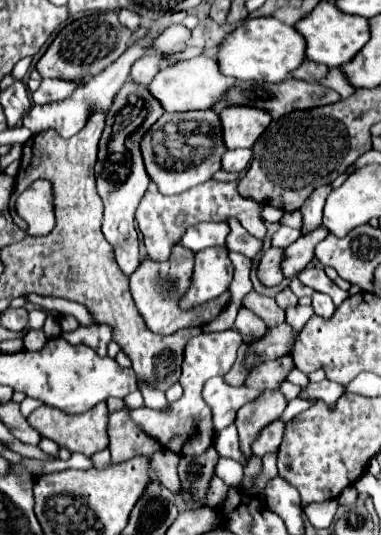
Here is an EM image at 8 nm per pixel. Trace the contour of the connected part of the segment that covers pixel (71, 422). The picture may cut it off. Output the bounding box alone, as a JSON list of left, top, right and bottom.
[28,403,108,455]

